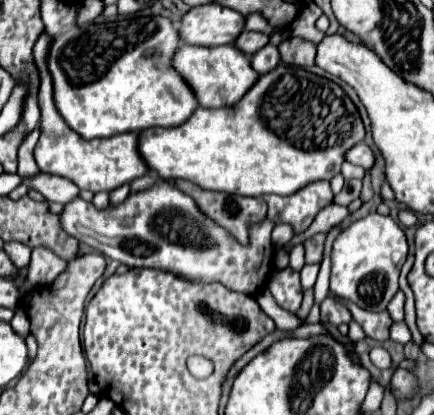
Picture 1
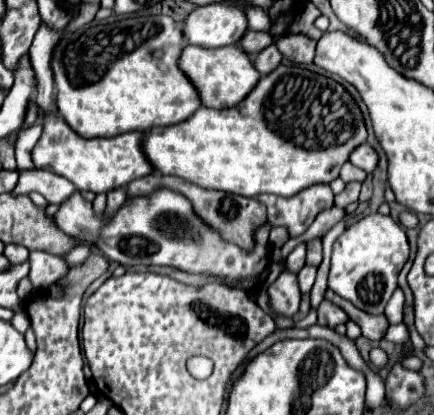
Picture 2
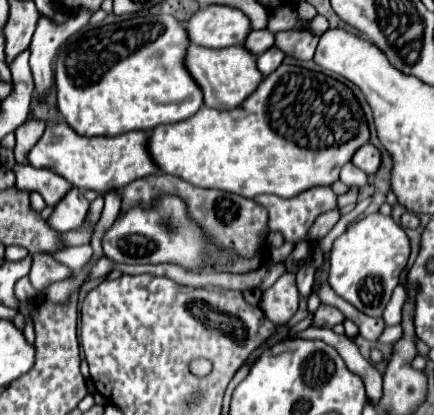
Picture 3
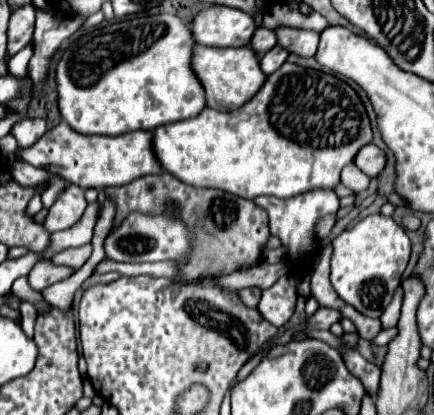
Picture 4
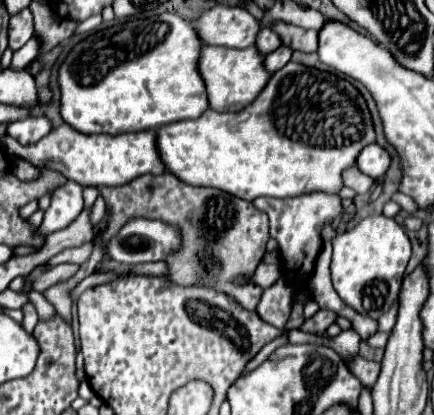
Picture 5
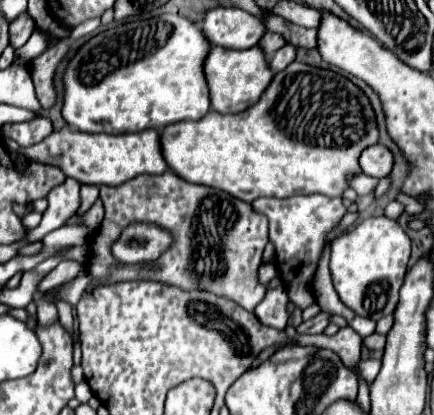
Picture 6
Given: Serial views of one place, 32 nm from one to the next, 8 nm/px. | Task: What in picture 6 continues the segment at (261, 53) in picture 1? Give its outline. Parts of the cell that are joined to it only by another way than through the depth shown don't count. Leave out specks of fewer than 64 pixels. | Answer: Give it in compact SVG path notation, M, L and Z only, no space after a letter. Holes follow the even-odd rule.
M286 44L286 46L282 46L282 48L268 60L268 66L270 66L270 70L280 72L280 70L286 68L290 62L294 62L294 56L296 56L296 48L290 46L290 44Z

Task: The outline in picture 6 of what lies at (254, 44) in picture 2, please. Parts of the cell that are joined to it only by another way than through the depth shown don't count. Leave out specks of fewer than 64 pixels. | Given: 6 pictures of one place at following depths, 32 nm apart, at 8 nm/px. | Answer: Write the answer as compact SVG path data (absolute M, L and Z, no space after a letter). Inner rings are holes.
M266 30L264 32L264 36L260 38L260 48L262 48L262 52L266 54L266 56L272 56L278 48L282 48L286 42L284 42L284 38L280 36L280 34L274 34L274 32L270 32L270 30Z

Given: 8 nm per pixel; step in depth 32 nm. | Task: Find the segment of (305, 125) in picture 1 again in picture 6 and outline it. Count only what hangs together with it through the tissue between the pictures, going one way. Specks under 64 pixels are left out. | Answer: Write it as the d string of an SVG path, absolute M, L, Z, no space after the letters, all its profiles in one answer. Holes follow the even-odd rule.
M292 62L288 68L276 72L260 100L240 114L218 114L210 110L202 120L176 122L160 130L162 156L170 170L192 184L220 188L244 202L252 202L260 196L342 196L348 186L348 174L362 172L358 166L362 150L376 142L378 128L374 112L362 90L332 70L314 68L302 62Z

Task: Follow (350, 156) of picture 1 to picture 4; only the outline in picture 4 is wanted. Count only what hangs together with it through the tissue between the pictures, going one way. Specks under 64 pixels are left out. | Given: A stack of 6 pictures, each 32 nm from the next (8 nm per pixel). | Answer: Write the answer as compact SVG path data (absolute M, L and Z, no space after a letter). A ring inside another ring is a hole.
M368 144L366 148L360 148L360 152L356 154L354 164L356 164L366 176L376 178L376 176L382 172L384 164L386 164L386 156L384 156L384 152L382 152L378 146Z

